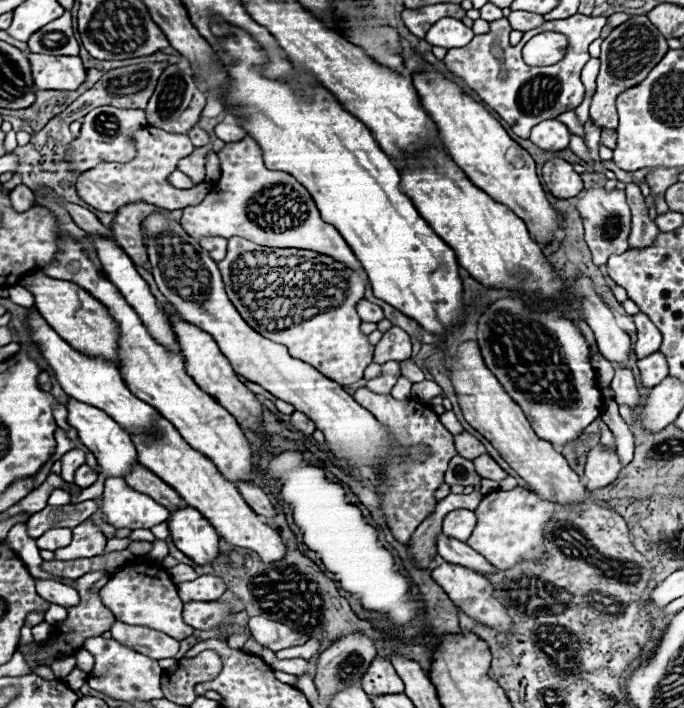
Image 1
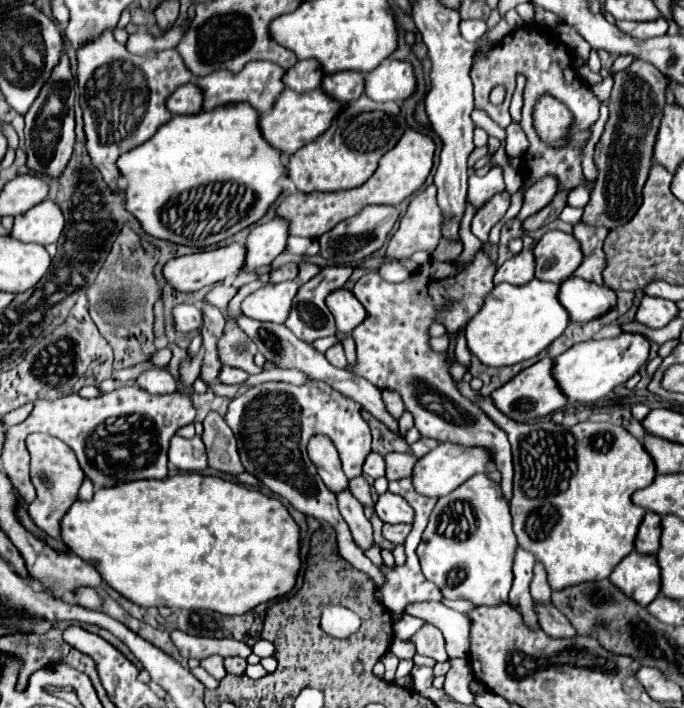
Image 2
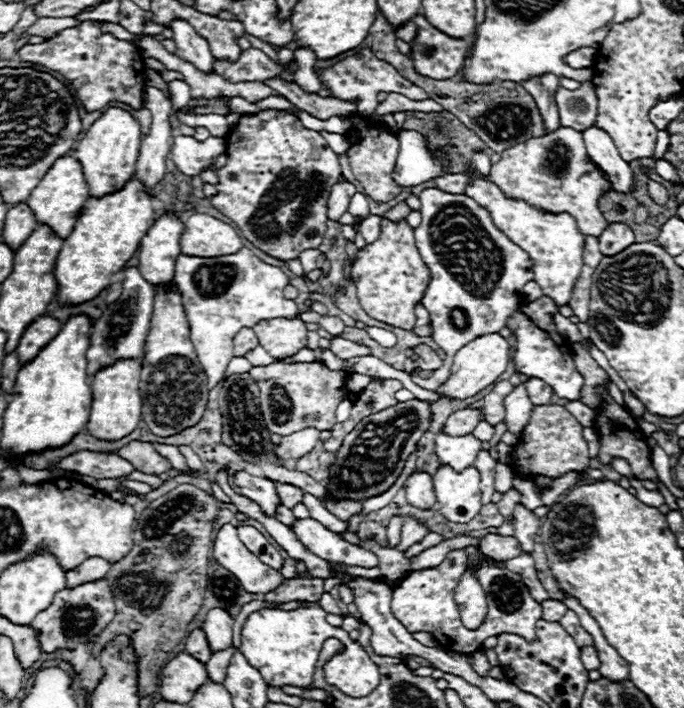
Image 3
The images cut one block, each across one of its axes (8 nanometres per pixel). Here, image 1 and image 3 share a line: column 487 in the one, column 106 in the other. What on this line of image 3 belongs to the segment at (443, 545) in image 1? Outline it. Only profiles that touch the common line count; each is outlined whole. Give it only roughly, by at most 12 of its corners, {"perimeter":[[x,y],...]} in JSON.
{"perimeter":[[88,558],[66,572],[66,586],[100,580],[112,564],[104,558]]}

